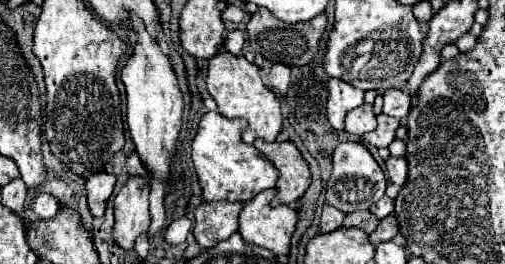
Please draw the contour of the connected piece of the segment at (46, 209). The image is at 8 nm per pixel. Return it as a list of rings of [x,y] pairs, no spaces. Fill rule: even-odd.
[[[36,193],[36,197],[30,203],[30,209],[40,217],[40,219],[52,219],[58,213],[58,201],[50,193]]]

